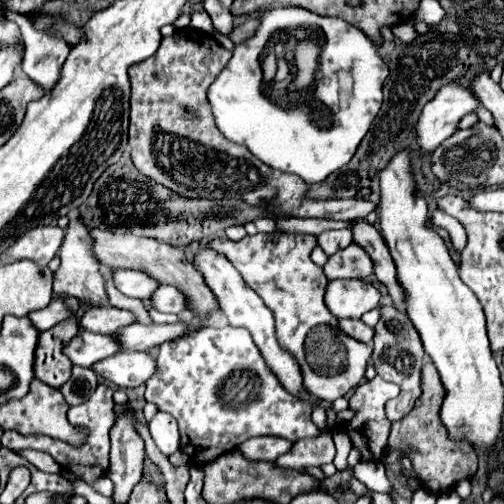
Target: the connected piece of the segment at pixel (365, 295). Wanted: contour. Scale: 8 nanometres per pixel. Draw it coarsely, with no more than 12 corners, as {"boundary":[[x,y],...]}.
{"boundary":[[334,279],[324,303],[336,319],[360,319],[380,293],[362,279]]}

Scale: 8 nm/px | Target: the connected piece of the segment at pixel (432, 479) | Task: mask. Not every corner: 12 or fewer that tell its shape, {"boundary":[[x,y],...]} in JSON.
{"boundary":[[424,365],[414,409],[392,423],[388,445],[414,447],[428,491],[476,474],[478,454],[448,439],[438,417],[446,391]]}

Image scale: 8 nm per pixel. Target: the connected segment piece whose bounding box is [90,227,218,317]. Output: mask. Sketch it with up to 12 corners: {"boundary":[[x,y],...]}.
{"boundary":[[90,227],[102,267],[136,269],[210,317],[216,297],[186,255],[162,241]]}

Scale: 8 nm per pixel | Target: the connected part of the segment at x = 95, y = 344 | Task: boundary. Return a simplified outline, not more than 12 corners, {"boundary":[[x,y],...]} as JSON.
{"boundary":[[78,333],[62,347],[74,365],[90,367],[120,351],[112,335]]}

